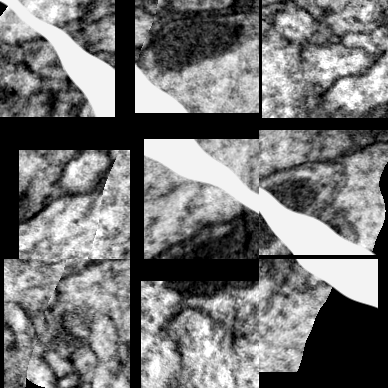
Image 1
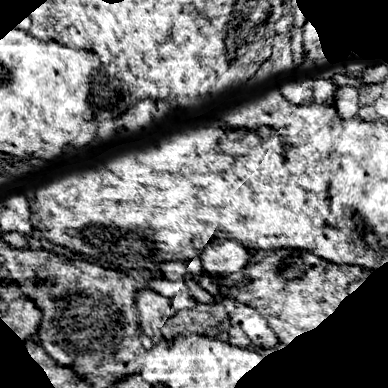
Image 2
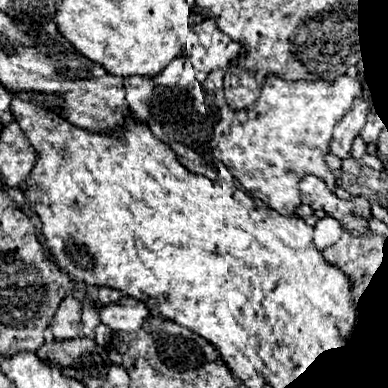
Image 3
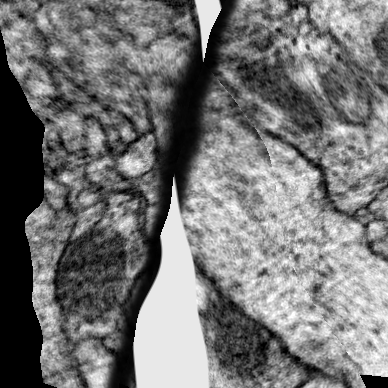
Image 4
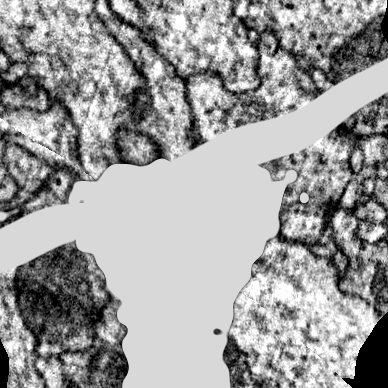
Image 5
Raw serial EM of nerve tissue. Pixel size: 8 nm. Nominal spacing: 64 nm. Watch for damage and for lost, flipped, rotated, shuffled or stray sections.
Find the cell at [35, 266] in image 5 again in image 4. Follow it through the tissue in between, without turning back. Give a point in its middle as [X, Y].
[98, 265]

